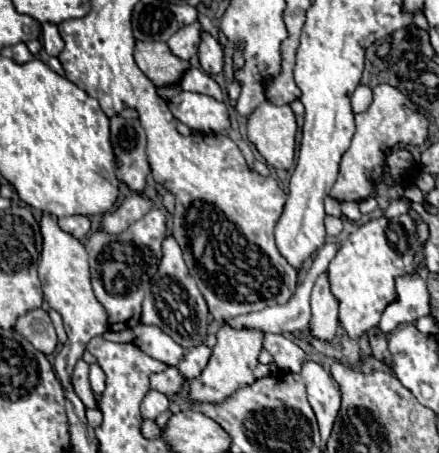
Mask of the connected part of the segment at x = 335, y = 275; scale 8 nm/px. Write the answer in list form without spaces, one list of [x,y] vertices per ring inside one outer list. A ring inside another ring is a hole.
[[[404,213],[400,217],[394,219],[386,219],[386,217],[376,217],[370,219],[368,223],[360,225],[354,233],[350,233],[346,237],[346,241],[340,245],[338,253],[334,255],[334,259],[330,261],[326,273],[328,273],[328,283],[330,283],[330,291],[332,295],[338,299],[338,321],[342,325],[342,329],[348,333],[350,339],[360,339],[364,333],[372,331],[378,325],[378,319],[384,311],[384,307],[396,299],[396,287],[394,287],[394,279],[398,275],[404,273],[414,273],[416,265],[414,265],[414,255],[418,251],[418,241],[416,241],[416,221]]]

